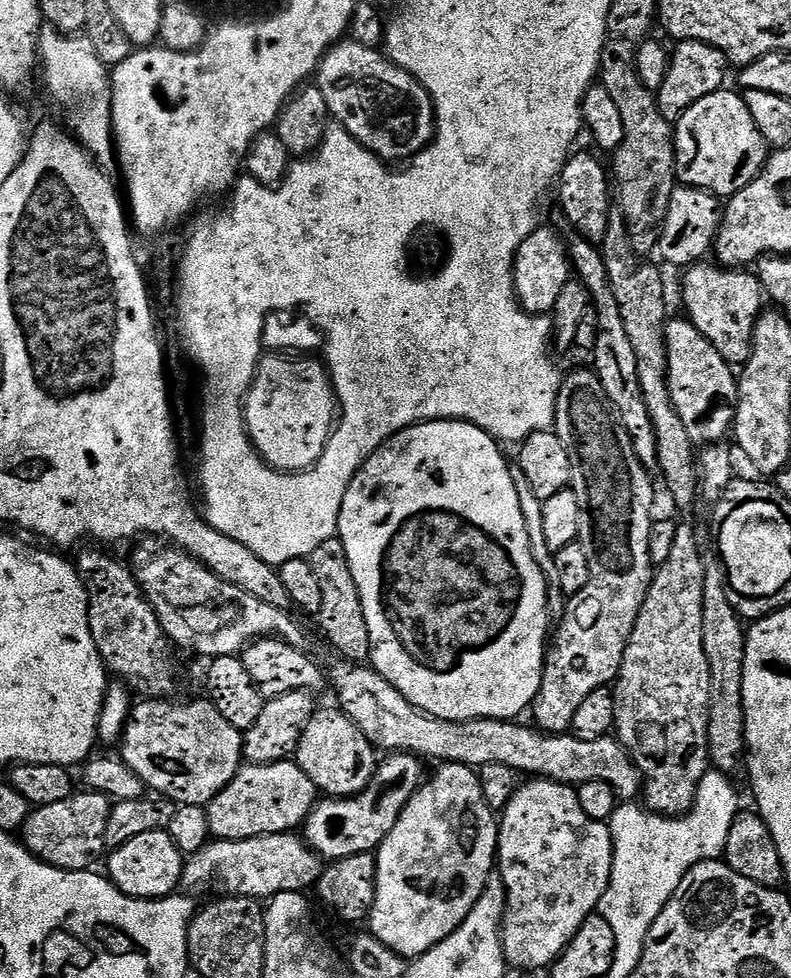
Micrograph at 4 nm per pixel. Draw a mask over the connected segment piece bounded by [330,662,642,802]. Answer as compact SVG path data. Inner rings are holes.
M340 662L330 672L330 684L340 691L339 707L360 727L362 734L366 734L373 748L385 748L385 753L411 752L421 758L433 756L440 760L436 762L466 764L473 770L491 764L510 766L510 770L518 774L529 772L529 777L569 786L606 782L624 802L635 801L641 795L642 777L638 766L615 735L582 742L577 736L541 732L535 726L527 728L516 720L443 720L415 708L386 682L386 678L379 676L375 668L356 662Z

